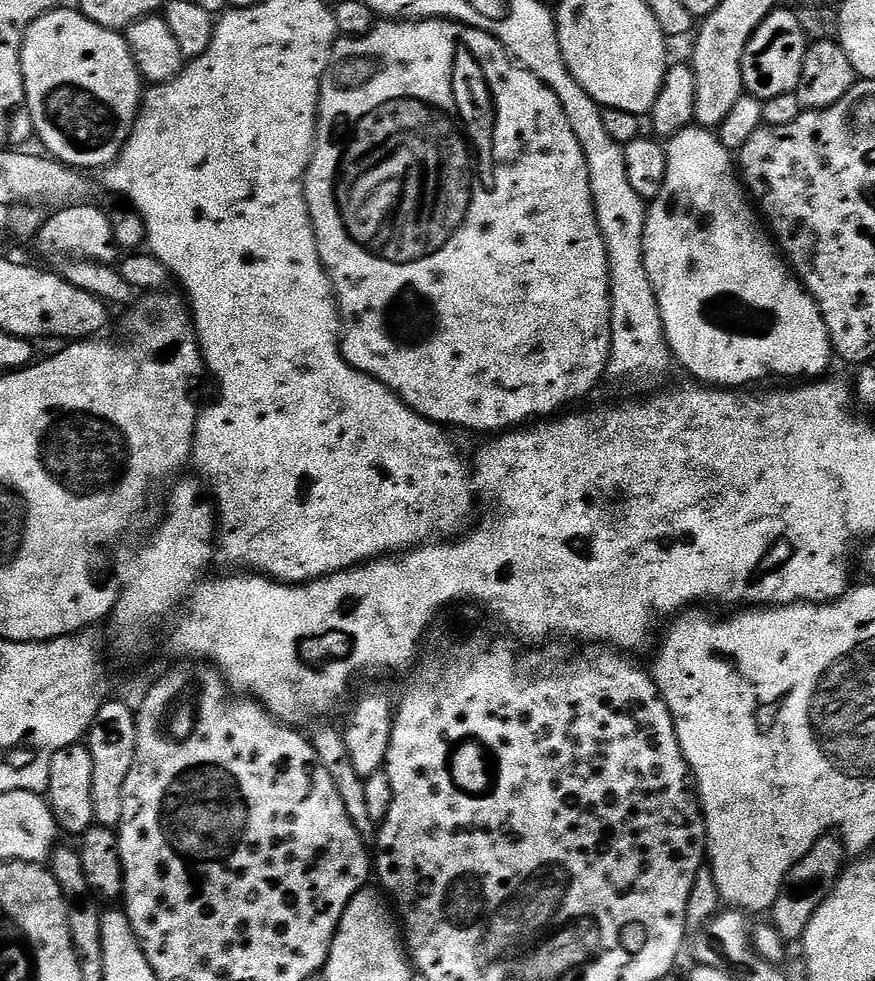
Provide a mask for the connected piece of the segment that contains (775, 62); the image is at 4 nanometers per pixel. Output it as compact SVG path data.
M777 6L754 30L750 42L746 42L741 62L745 93L763 102L778 98L778 94L795 92L800 84L802 62L808 52L809 43L802 26L798 26L795 11L787 12L784 6Z

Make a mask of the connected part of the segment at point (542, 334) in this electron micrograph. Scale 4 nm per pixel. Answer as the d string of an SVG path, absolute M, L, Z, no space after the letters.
M385 19L364 36L350 36L337 39L324 77L320 83L320 104L316 108L316 141L312 147L312 157L304 175L304 202L308 207L308 217L312 219L312 229L316 235L316 245L324 271L332 282L334 299L344 321L342 324L342 351L344 361L368 376L373 376L419 416L441 426L453 424L456 428L469 428L472 432L503 434L515 430L529 422L541 418L552 418L563 413L575 400L588 396L596 388L596 383L605 379L608 370L608 357L612 354L612 331L610 330L610 310L612 303L608 297L608 255L600 227L596 221L596 207L592 204L592 191L588 185L588 167L584 165L584 151L570 130L570 122L558 102L558 98L530 70L520 67L495 36L477 28L467 28L454 20L390 20Z

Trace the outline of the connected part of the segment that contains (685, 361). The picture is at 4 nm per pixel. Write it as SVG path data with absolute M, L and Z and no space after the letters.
M689 126L678 134L667 137L664 150L664 181L658 195L647 205L644 218L644 265L652 283L654 298L658 302L666 342L668 349L672 351L672 360L680 363L696 379L693 381L704 386L719 386L724 390L744 390L749 386L759 385L756 384L759 380L768 380L771 376L781 376L782 379L788 380L784 382L796 382L801 378L820 378L827 373L824 371L827 370L828 363L834 360L834 353L820 307L812 301L810 293L804 289L804 285L782 259L773 237L766 231L757 209L746 195L746 189L734 163L733 153L726 146L722 146L720 137L715 131Z

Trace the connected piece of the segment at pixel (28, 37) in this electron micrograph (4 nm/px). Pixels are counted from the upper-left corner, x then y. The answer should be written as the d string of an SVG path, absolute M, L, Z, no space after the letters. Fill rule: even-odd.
M57 6L26 30L20 46L24 103L31 131L51 159L73 169L103 170L113 164L128 141L142 103L142 77L125 37L90 22L75 7Z

